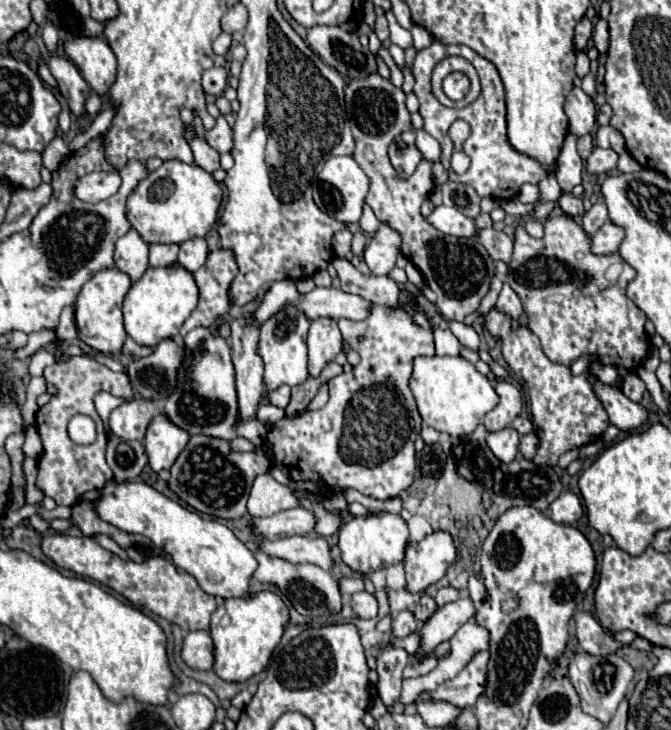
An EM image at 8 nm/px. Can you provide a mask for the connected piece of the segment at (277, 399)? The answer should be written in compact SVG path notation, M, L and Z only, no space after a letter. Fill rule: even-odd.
M281 386L281 388L277 388L277 390L273 390L273 392L269 392L269 390L265 390L265 396L269 398L269 402L273 404L273 406L279 406L279 408L287 408L287 404L289 404L289 394L291 394L291 388L289 386Z

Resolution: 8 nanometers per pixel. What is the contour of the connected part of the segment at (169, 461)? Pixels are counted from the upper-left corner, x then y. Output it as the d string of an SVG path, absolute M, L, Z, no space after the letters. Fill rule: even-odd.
M157 414L145 434L145 448L149 454L149 466L153 470L169 470L185 448L189 434L177 428L165 414Z

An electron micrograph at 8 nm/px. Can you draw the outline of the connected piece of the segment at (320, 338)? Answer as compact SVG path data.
M319 318L311 322L307 334L307 348L309 348L309 376L317 378L319 372L329 362L333 362L343 348L343 338L337 322L331 318Z

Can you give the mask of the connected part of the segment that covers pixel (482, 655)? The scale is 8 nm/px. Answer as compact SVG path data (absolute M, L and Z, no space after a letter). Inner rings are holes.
M477 652L475 658L453 678L443 682L431 692L421 692L417 700L431 700L431 702L451 702L459 708L469 708L485 690L485 676L487 676L487 660L489 652Z

